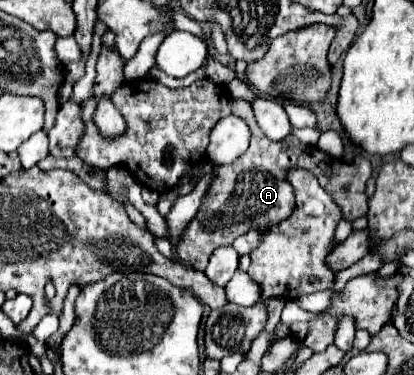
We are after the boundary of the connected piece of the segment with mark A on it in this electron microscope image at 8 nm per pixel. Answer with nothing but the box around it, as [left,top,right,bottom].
[176,98,346,270]

